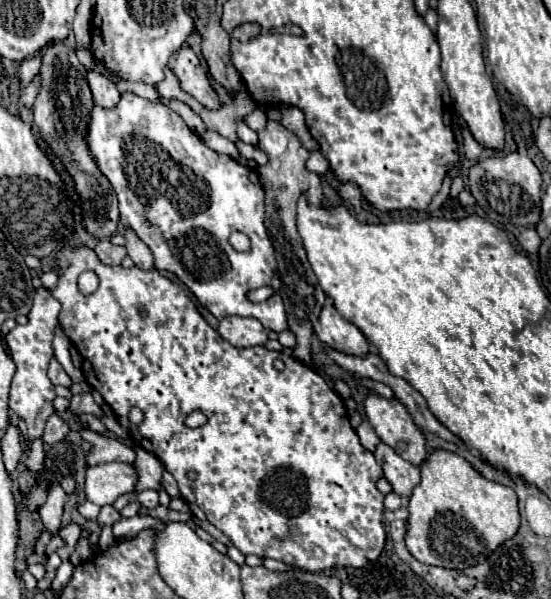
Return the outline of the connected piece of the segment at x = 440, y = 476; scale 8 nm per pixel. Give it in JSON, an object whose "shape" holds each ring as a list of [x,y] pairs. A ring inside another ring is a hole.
{"shape":[[[435,449],[419,465],[421,483],[409,499],[405,545],[409,553],[427,565],[467,569],[483,563],[499,543],[519,529],[517,495],[511,487],[485,479],[457,453]]]}

